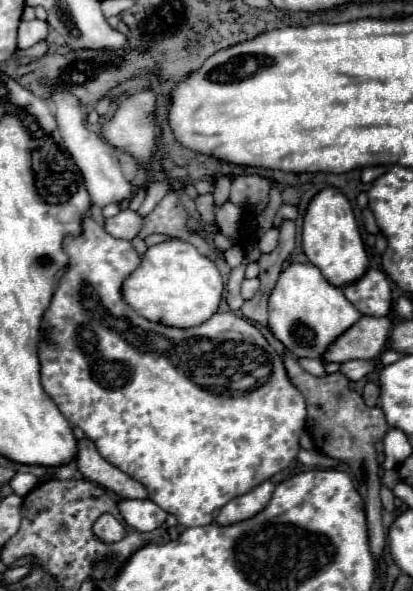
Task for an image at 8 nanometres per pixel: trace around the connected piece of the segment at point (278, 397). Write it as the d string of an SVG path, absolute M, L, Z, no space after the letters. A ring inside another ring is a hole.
M92 218L84 220L84 232L78 238L66 238L64 242L64 250L70 256L70 264L68 264L68 272L62 276L54 296L52 296L52 304L44 314L44 332L46 332L46 340L40 344L40 364L44 370L42 376L42 384L46 394L54 400L54 404L58 406L58 410L64 414L64 418L72 424L78 426L80 430L84 430L84 434L94 440L98 452L116 468L120 468L122 472L126 472L128 476L132 476L134 480L138 480L140 484L146 486L150 500L156 502L162 510L166 510L168 514L174 514L176 520L184 526L206 526L212 524L212 512L222 508L222 504L228 504L234 496L242 496L246 492L250 492L250 488L256 488L258 484L270 480L274 474L282 472L284 468L288 468L292 464L292 460L296 458L298 450L300 450L300 434L304 432L304 422L306 422L306 402L302 400L302 392L298 392L298 388L294 388L294 384L290 384L290 378L286 376L286 368L282 358L276 354L276 350L268 344L268 340L262 336L262 332L246 318L236 316L234 312L216 312L208 322L204 322L198 328L188 328L188 330L178 330L178 328L168 328L164 324L156 324L150 322L142 316L138 316L122 298L122 284L126 280L126 276L130 276L130 272L134 272L138 268L138 264L142 262L142 258L138 256L138 252L134 250L134 246L128 240L118 240L114 236L110 236L102 226L98 226ZM156 338L164 338L166 348L168 350L158 350L156 346ZM190 344L198 346L200 350L200 358L198 364L194 364L192 358L188 358L188 364L192 364L192 368L186 368L174 362L174 354L170 348L182 348L186 346L190 348Z

